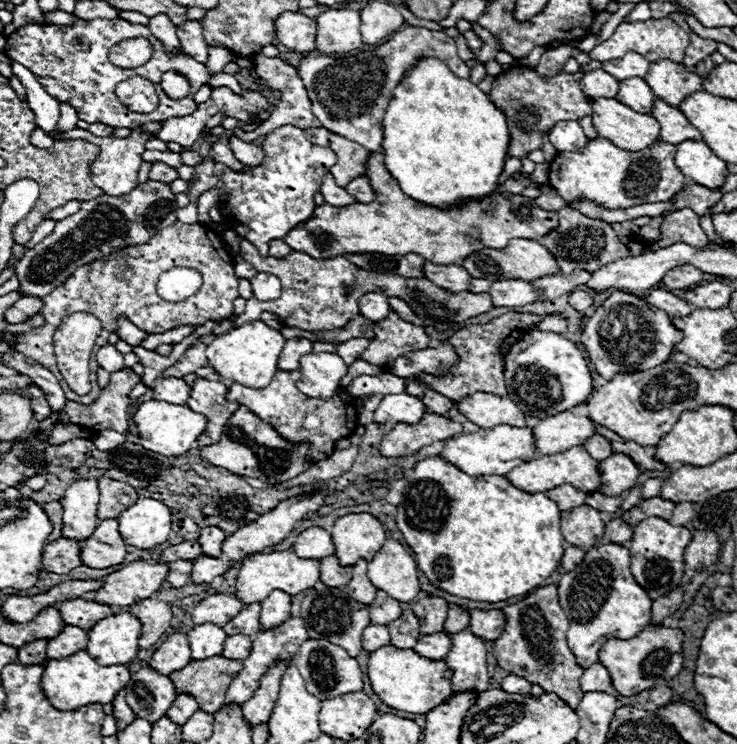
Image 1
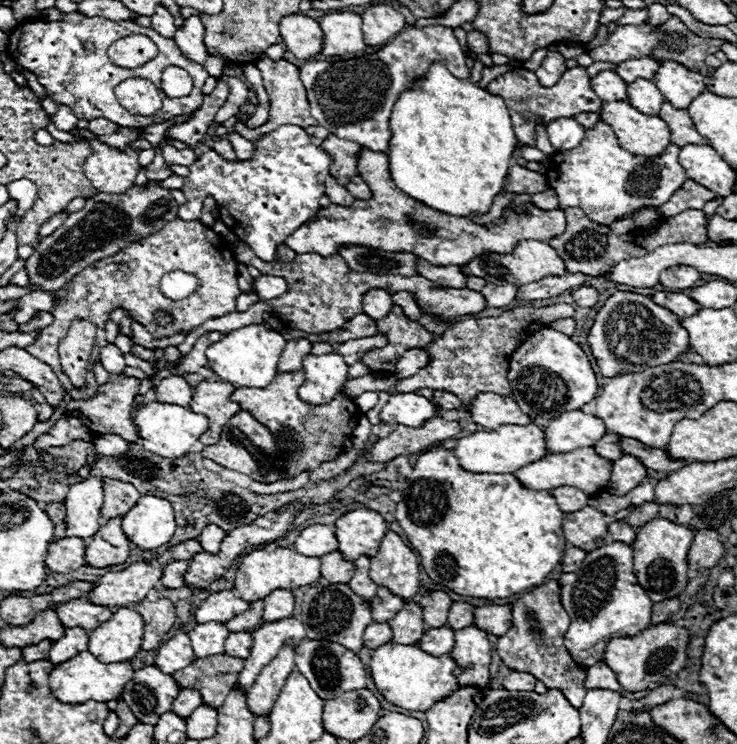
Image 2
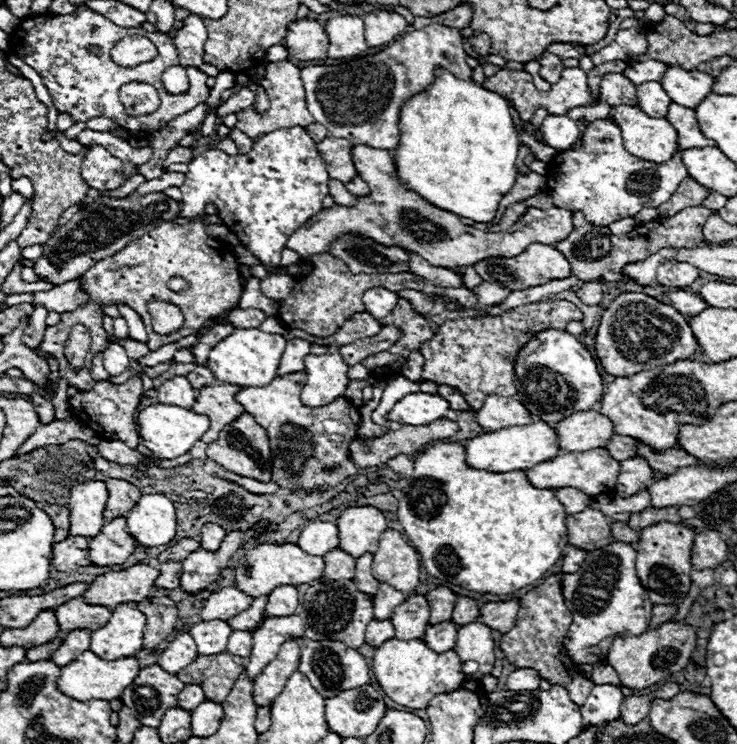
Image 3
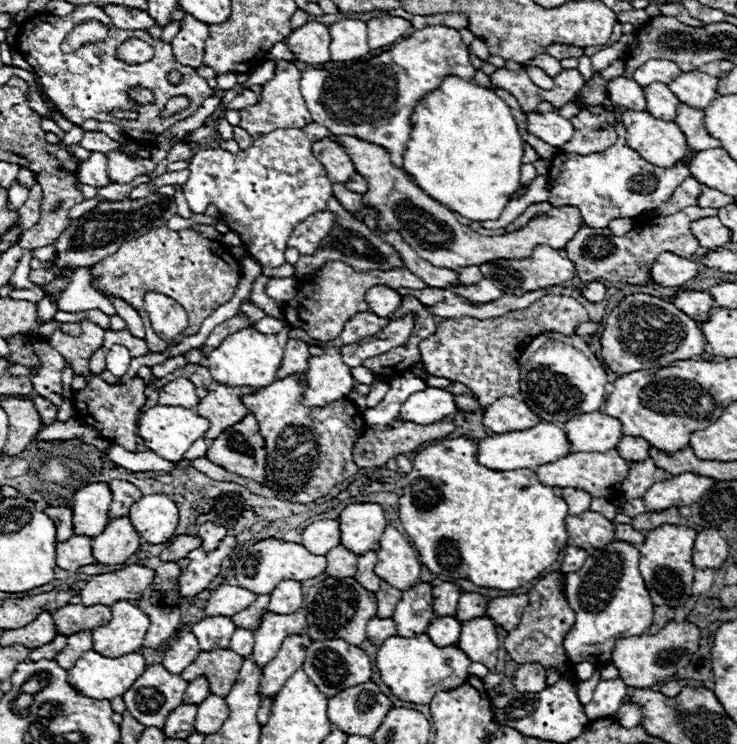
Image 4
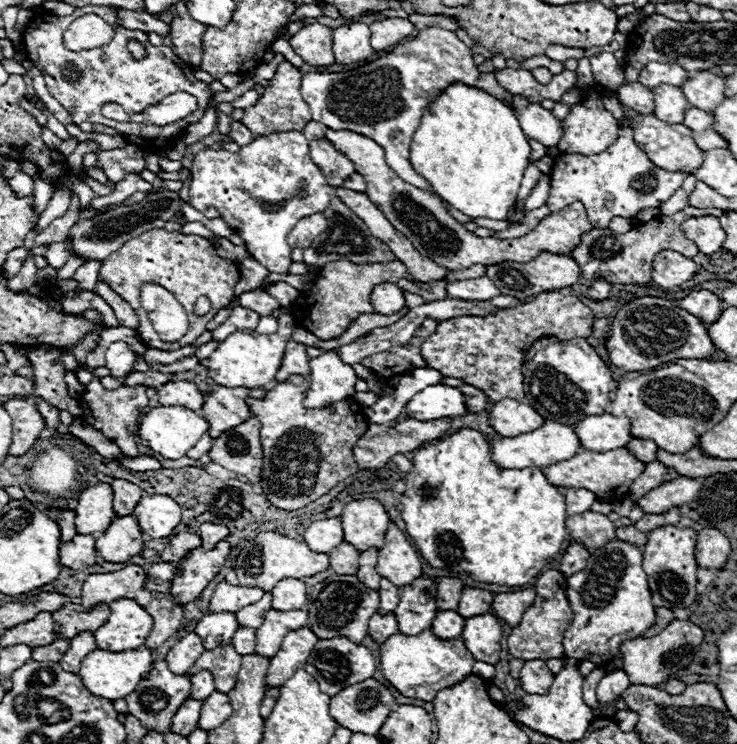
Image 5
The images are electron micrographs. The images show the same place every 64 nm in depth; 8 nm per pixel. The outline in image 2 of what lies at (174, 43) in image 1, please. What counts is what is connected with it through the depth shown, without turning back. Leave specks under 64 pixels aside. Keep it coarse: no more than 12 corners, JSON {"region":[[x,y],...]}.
{"region":[[156,10],[152,30],[174,38],[176,24],[168,10]]}

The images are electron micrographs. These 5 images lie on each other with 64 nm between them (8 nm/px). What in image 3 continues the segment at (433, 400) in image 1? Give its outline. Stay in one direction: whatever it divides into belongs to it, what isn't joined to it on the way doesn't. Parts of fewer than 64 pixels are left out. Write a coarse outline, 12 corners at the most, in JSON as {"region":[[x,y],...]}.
{"region":[[440,386],[438,394],[452,410],[470,410],[454,388]]}

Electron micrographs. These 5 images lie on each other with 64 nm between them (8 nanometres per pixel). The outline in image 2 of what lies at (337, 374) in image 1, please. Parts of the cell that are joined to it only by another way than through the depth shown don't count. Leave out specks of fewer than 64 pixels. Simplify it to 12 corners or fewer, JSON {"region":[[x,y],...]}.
{"region":[[340,354],[302,360],[300,398],[328,404],[344,386],[348,364]]}

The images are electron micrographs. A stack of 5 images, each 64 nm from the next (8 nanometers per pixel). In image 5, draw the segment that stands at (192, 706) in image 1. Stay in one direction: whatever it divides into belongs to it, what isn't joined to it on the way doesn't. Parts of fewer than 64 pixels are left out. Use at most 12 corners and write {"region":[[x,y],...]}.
{"region":[[208,670],[190,678],[188,698],[204,700],[216,690]]}

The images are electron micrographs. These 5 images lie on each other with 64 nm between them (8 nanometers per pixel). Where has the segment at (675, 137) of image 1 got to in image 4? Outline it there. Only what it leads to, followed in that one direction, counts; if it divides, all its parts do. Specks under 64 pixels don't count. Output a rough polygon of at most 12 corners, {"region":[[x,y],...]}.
{"region":[[680,104],[674,122],[692,150],[720,146],[704,132],[702,110]]}

